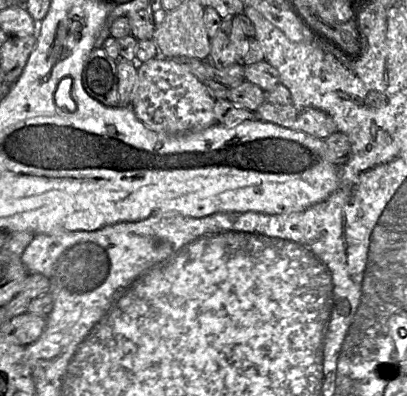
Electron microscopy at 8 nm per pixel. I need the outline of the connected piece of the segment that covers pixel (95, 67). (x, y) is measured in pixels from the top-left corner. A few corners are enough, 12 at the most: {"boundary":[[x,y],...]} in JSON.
{"boundary":[[103,48],[85,61],[82,84],[105,106],[119,106],[117,61]]}

